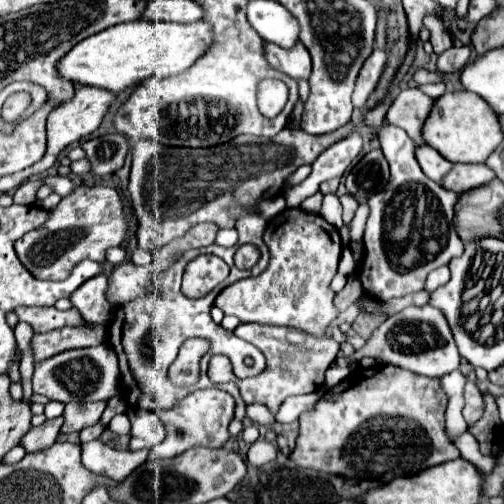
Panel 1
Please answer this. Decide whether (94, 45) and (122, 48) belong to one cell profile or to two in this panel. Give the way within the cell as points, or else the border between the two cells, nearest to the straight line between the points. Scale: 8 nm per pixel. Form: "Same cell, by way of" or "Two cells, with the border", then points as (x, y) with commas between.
Same cell, by way of (108, 48)

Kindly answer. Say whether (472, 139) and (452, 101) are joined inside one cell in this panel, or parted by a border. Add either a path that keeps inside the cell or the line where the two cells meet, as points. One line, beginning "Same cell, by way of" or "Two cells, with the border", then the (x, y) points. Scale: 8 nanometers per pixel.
Same cell, by way of (449, 125)

